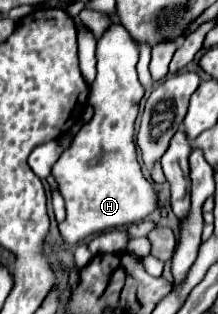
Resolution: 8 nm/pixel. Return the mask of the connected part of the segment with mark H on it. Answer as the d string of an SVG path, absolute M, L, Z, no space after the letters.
M112 23L98 39L96 59L98 75L90 85L94 117L82 125L70 149L52 167L52 175L66 201L66 219L58 225L66 245L80 245L92 235L138 223L156 209L156 191L144 179L134 147L134 121L144 95L136 75L138 45L122 25Z

